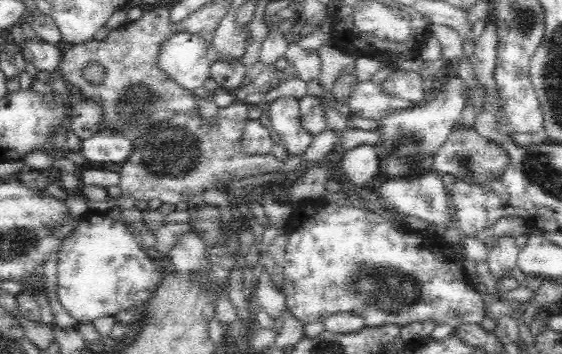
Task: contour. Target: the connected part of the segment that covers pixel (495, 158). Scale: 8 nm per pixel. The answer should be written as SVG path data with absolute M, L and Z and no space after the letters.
M459 123L453 127L453 131L431 161L432 169L441 177L449 174L455 176L457 180L483 186L488 186L492 179L503 175L509 167L509 156L502 147L483 139L474 127L465 127Z

